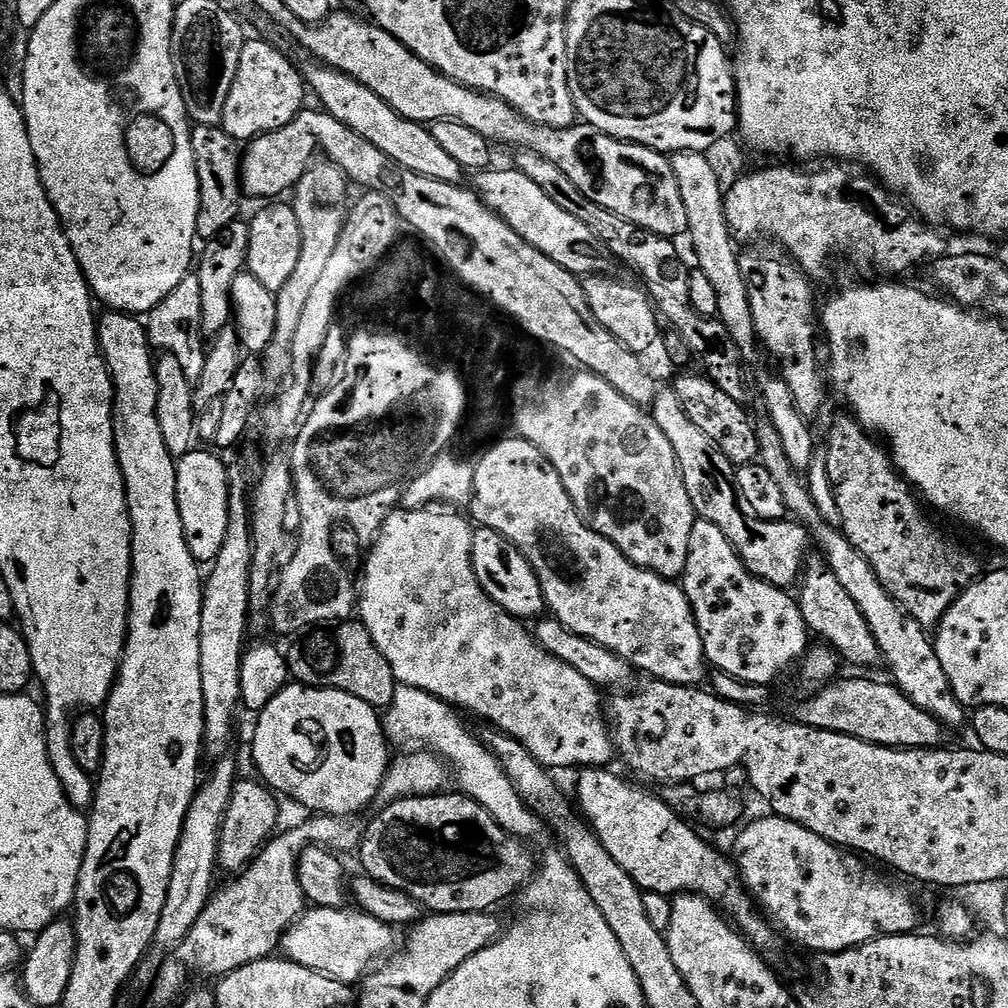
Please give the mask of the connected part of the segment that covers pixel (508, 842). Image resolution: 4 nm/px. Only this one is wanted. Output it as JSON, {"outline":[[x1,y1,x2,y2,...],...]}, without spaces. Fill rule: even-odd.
{"outline":[[437,794,434,796,407,796,405,800,396,800,393,804,383,805,379,809,380,813,369,822,368,828,363,829,360,847,358,849,358,857,360,856,360,864,365,873,373,876,379,884,390,886,394,890,402,890,406,894,410,894,410,898,414,898,419,902,421,909,427,910,429,913,438,912,486,912,495,909,495,904,503,902,507,896,512,896,521,891,524,885,532,879,537,867,537,857,532,857,532,852,527,848,525,841,518,836,511,836,502,826,498,826,498,822,486,811,478,802,474,802,469,796,463,794,455,794,456,796,448,796,449,794]]}

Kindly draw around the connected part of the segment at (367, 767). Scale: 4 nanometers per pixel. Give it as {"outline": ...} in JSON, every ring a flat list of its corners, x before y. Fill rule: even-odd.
{"outline":[[290,682,286,687,276,695,270,706,266,706,255,717,256,729,252,732,252,760,256,763,259,779,273,793,279,794,281,797,289,796,292,800,297,800,304,808,309,808,309,813,319,814,322,816,347,816,355,817,355,812,360,812,369,803,375,801,377,794,380,793,380,784,384,781,384,775,388,770,390,763,390,755,388,756,388,747,390,741,384,734,384,726,382,716,377,709,372,708,366,702,362,702,362,698,354,698,354,694,343,692,337,688,309,688,307,684,297,684]]}

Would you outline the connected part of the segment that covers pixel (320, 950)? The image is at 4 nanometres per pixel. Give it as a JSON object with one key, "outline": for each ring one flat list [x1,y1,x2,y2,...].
{"outline":[[312,906,284,933,282,952,287,959,298,962,298,966,318,970,318,974,326,974,343,984,355,985,363,981,373,965,383,961,393,951,392,932,393,929,378,922,378,918,348,906,343,908]]}

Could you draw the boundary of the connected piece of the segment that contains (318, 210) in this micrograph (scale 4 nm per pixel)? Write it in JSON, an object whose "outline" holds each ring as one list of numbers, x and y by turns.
{"outline":[[327,158,317,159,309,164,300,181,296,183,290,203,298,218,302,250,298,254,298,266,294,266,294,274,290,274,290,282,286,282,286,286,282,286,282,290,275,293,278,312,276,329,270,346,262,354,264,378,269,385,279,385,288,375,292,361,294,330,298,330,302,309,306,307,306,298,310,298,314,285,322,278,324,267,334,254,334,246,338,246,338,238,344,229,345,220,348,219,348,188,350,189,350,181,347,174]]}

